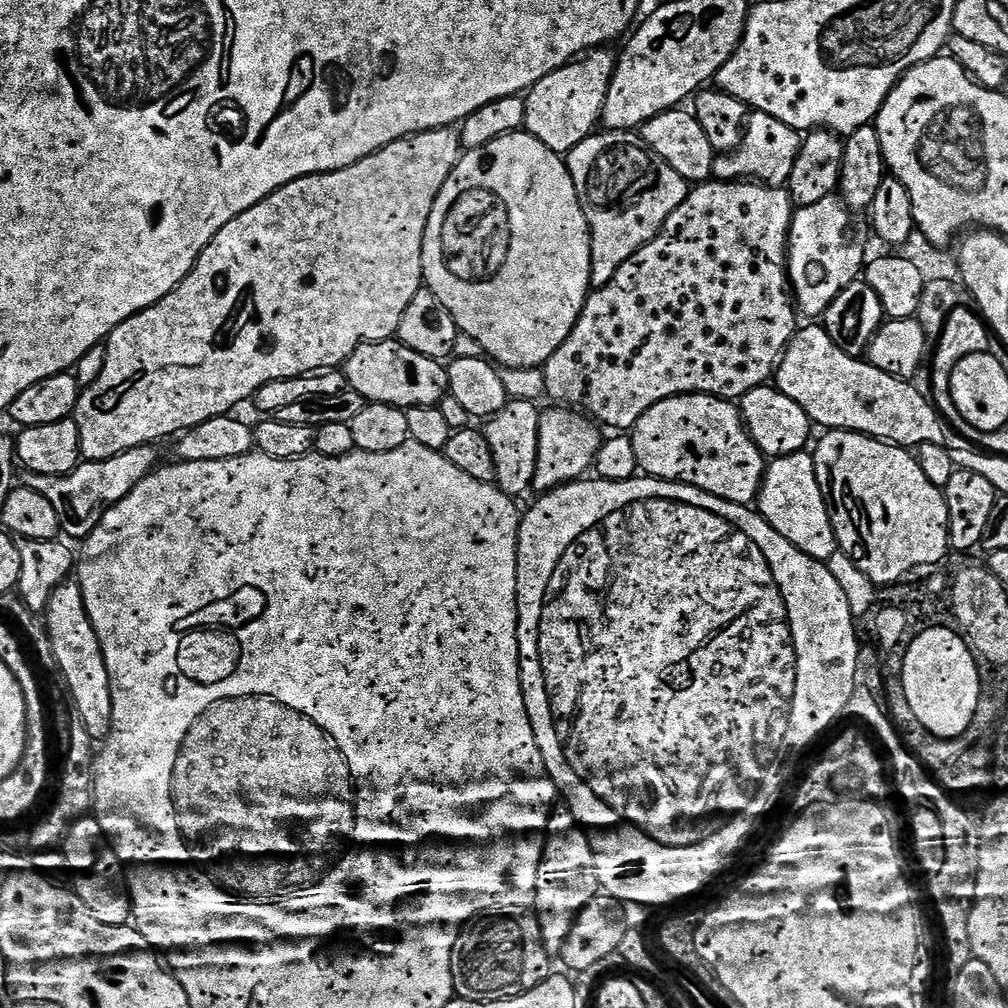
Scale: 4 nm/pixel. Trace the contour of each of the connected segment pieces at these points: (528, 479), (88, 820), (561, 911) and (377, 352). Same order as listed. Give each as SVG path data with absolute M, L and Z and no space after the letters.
M513 400L498 410L498 414L487 417L482 431L486 442L490 442L490 450L494 453L497 488L503 490L507 496L520 498L523 492L533 491L535 466L538 463L539 420L541 409L535 400Z
M89 814L74 821L62 841L62 851L68 863L70 876L76 879L74 891L88 907L94 918L105 922L128 922L132 920L132 898L126 883L126 868L117 858L116 852L95 815Z
M566 806L553 809L548 817L543 860L538 868L538 886L535 887L534 901L535 909L537 907L539 910L536 917L548 956L559 957L576 917L600 891L600 879L587 831L581 828L573 812Z
M393 338L366 343L354 350L342 365L351 391L362 394L365 401L409 409L414 406L439 405L447 395L447 367L439 360L428 359Z

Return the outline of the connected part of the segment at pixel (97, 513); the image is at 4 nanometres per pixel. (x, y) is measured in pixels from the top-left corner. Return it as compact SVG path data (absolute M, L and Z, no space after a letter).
M143 444L114 454L114 458L84 460L65 476L24 472L22 484L30 490L38 490L38 494L42 494L42 498L48 499L50 506L58 510L60 530L65 537L68 535L76 542L83 542L94 530L94 526L102 522L106 510L122 502L122 498L126 498L126 494L130 494L130 490L134 490L138 482L142 482L150 473L156 471L161 463L158 449L156 444Z

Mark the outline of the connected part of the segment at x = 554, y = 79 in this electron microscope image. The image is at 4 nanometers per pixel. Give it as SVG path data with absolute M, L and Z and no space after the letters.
M611 47L593 48L583 56L542 78L524 96L526 118L523 131L528 132L542 146L566 154L601 127L606 106L606 94L614 78L617 53Z

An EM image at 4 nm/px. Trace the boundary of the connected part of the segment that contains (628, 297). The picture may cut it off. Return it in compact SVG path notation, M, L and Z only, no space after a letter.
M712 180L700 182L689 191L688 197L666 218L662 230L649 244L642 246L634 258L622 262L618 274L606 282L606 286L595 289L584 303L582 314L570 330L570 338L554 350L554 354L542 365L544 391L547 399L560 406L571 406L583 410L593 421L599 422L608 430L631 430L638 418L646 414L658 402L675 396L703 394L718 396L722 400L739 401L750 390L765 387L775 377L776 368L783 360L784 351L795 337L798 329L796 316L798 309L788 282L788 241L792 234L792 213L794 205L787 187L772 188L759 182L733 182L730 180Z

